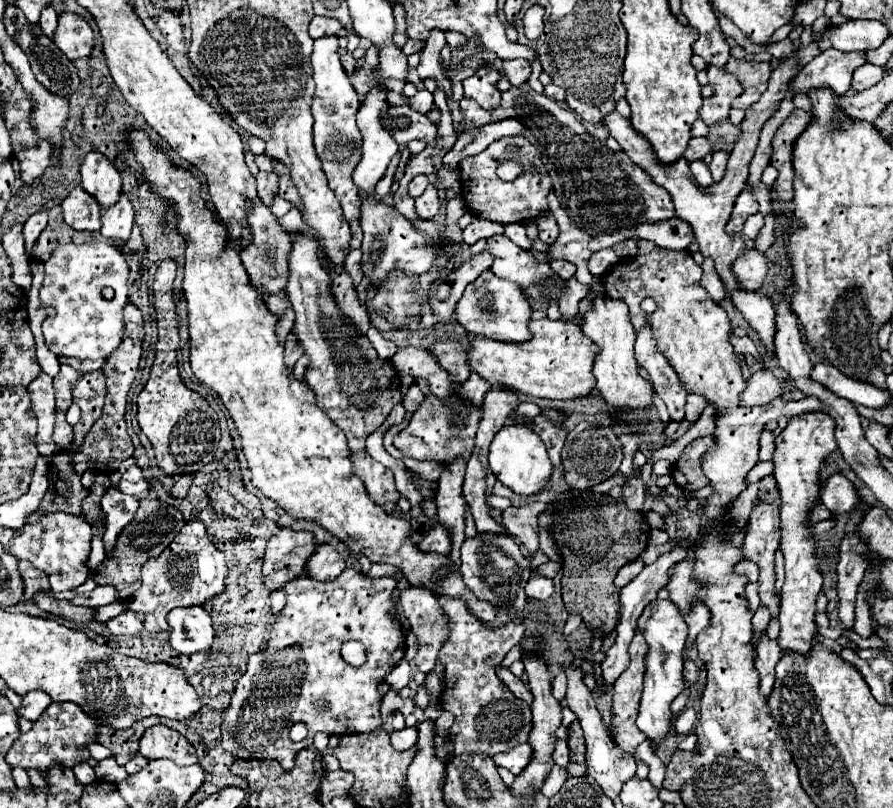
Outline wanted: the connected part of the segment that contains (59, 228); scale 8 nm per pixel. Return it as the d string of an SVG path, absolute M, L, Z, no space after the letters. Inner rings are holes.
M60 205L52 207L48 217L50 217L48 225L42 231L42 235L40 235L40 239L38 239L36 247L34 247L34 257L32 259L44 263L58 245L64 245L64 243L88 243L88 241L92 241L90 233L74 231L70 225L64 223Z

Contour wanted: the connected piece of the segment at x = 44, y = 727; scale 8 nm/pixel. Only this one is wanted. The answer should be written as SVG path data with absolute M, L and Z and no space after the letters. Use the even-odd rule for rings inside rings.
M50 703L46 711L34 721L34 727L28 733L22 733L6 753L8 765L16 765L22 769L38 769L42 775L54 765L62 763L66 767L74 767L78 763L88 761L86 743L96 741L96 723L88 717L76 703Z

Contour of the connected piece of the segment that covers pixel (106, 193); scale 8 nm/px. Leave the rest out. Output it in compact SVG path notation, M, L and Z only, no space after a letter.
M90 151L80 167L82 173L82 189L90 193L102 211L116 205L116 199L120 199L120 173L116 173L116 167L102 157L102 153Z

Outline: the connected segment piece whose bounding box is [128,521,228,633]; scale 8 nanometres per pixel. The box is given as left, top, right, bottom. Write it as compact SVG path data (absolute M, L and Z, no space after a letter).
M188 521L182 531L174 537L174 541L164 549L164 553L142 567L142 587L128 601L132 611L144 613L144 627L148 631L160 633L168 631L166 615L176 607L202 605L210 597L224 591L228 569L224 563L224 555L210 543L206 535L206 527L200 521Z

